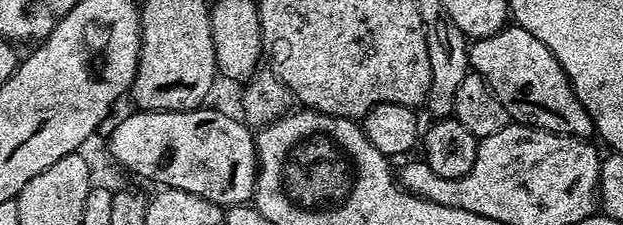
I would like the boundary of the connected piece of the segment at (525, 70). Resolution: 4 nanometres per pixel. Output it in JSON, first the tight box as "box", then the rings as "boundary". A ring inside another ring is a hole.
{"box":[467,23,595,139],"boundary":[[[511,23],[493,35],[472,40],[467,50],[467,63],[490,87],[512,122],[520,125],[534,125],[535,128],[544,129],[550,133],[584,139],[590,138],[595,133],[595,124],[589,119],[585,107],[581,107],[581,99],[577,99],[561,63],[557,63],[553,51],[549,51],[549,47],[545,47],[545,43],[541,43],[541,39],[537,39],[537,35],[529,35],[529,31],[525,31],[521,26]]]}

